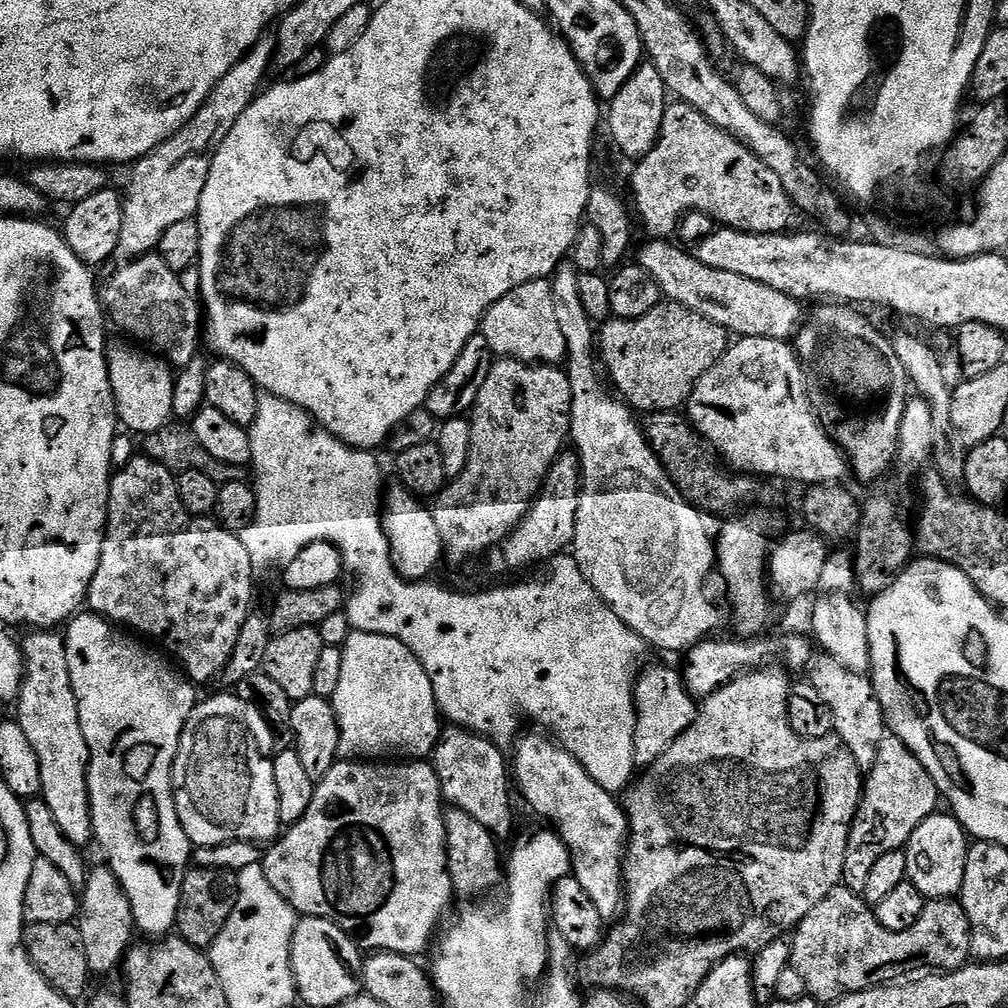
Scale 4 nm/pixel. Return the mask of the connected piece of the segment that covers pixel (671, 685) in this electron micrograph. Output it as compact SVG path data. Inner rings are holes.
M664 664L645 667L636 688L636 737L634 754L637 765L651 766L696 720L697 701L684 684L683 675Z

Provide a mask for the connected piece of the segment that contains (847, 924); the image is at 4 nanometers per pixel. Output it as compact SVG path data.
M843 886L835 888L830 895L822 898L822 902L818 902L818 906L814 906L814 910L810 910L806 918L802 918L800 925L791 933L790 943L791 968L798 970L798 975L806 981L808 995L819 1000L824 1006L831 1006L834 1001L846 998L850 994L891 985L904 978L899 976L904 976L907 972L955 972L973 959L970 918L966 918L966 910L961 906L959 899L928 900L922 910L922 918L918 918L918 922L914 922L910 930L895 932L886 930L886 926L878 922L873 905L866 903L861 893L852 892Z

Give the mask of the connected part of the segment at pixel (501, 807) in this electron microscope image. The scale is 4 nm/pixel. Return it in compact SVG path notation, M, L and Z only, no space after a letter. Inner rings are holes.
M448 726L441 731L440 741L436 743L436 748L430 757L430 763L438 774L438 782L445 801L453 808L466 810L472 818L478 818L478 822L482 822L482 826L486 826L486 830L490 830L497 838L503 838L512 832L512 790L514 794L514 788L510 783L510 764L509 761L508 764L504 761L504 752L505 749L501 745L478 735L477 732Z

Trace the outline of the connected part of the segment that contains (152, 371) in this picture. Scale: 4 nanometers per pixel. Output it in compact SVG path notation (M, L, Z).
M132 342L113 343L108 349L108 377L121 425L147 434L162 430L173 419L176 376L163 356Z

